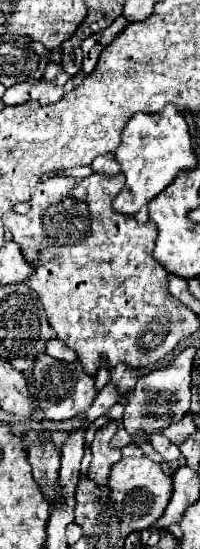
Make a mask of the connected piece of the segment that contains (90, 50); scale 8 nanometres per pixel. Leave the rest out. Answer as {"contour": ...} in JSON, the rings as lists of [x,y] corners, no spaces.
{"contour":[[[118,17],[110,27],[104,29],[104,33],[94,33],[86,39],[86,43],[82,43],[82,51],[84,51],[84,61],[82,61],[82,71],[84,75],[90,75],[96,67],[96,61],[102,53],[102,49],[116,37],[116,33],[126,27],[126,19]]]}

